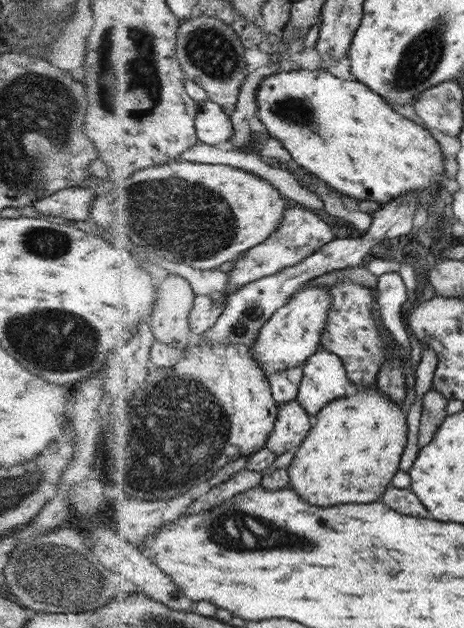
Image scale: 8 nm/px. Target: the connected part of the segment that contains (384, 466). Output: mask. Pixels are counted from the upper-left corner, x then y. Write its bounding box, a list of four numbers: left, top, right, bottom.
[290,382,406,507]

